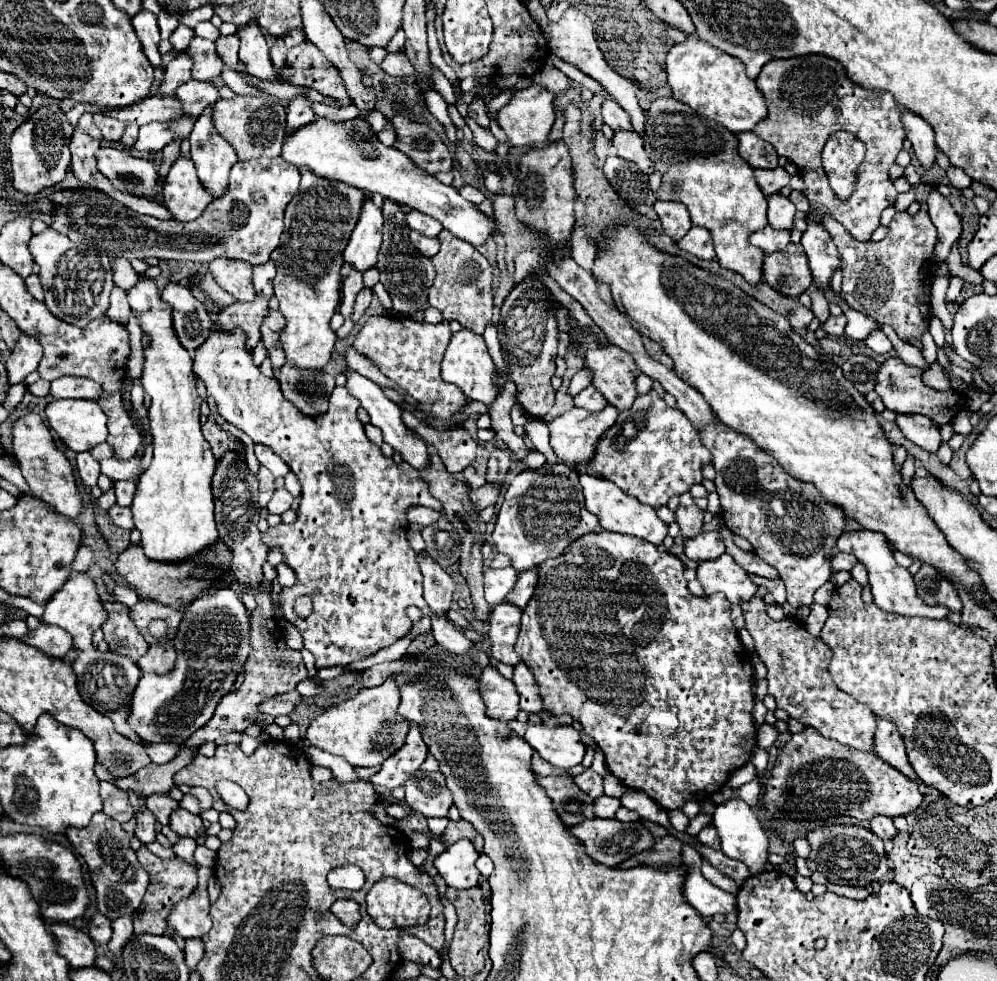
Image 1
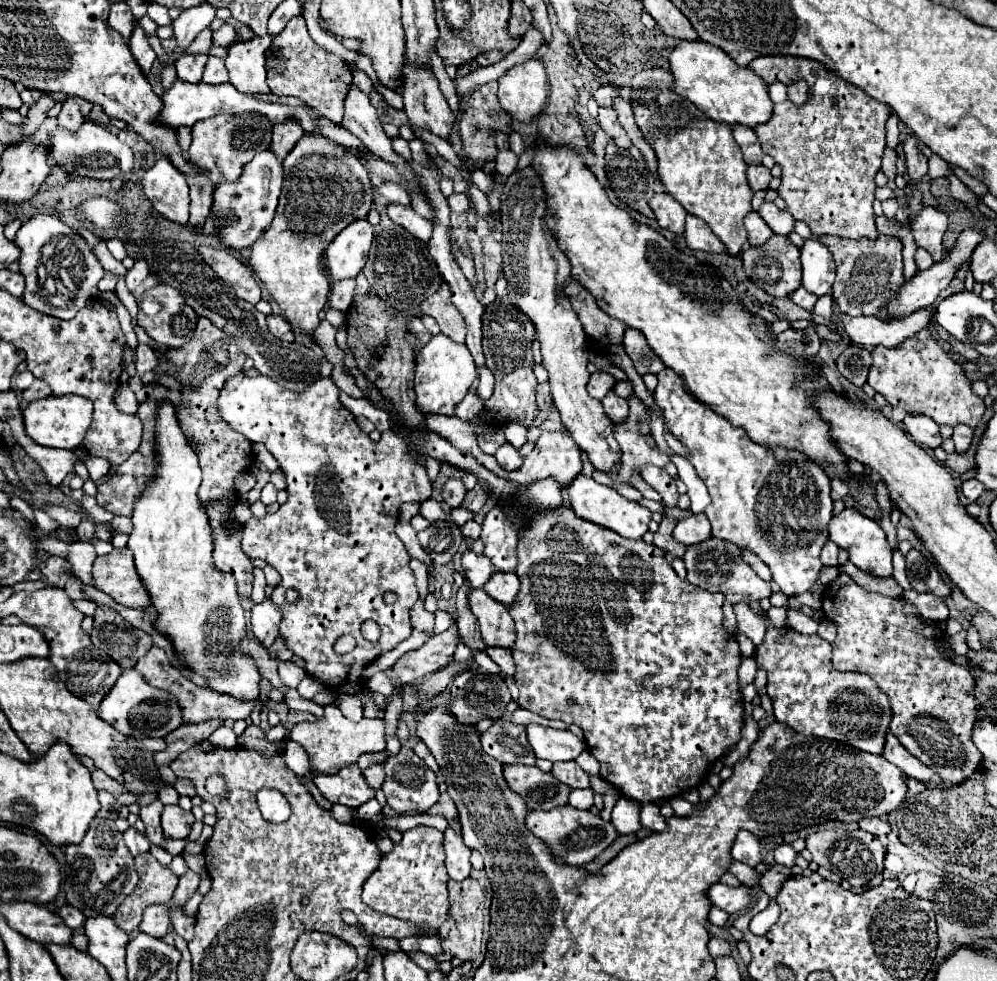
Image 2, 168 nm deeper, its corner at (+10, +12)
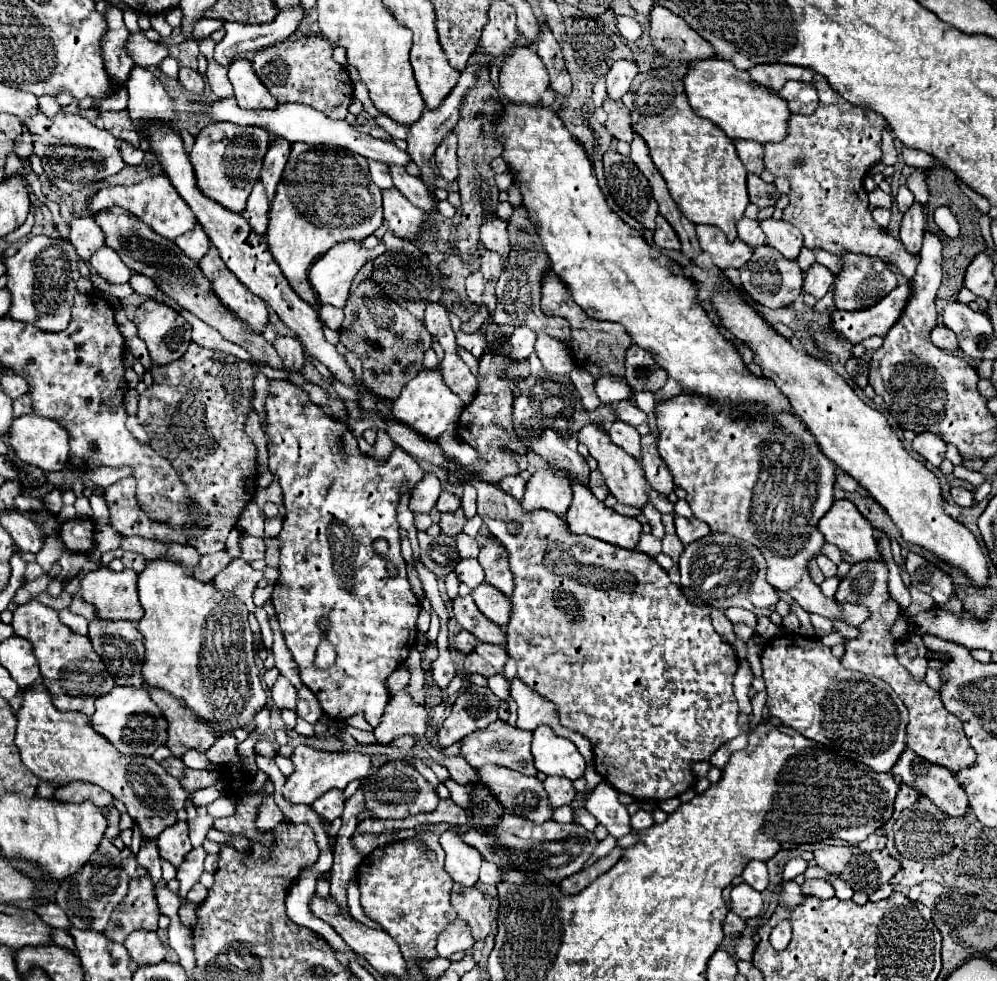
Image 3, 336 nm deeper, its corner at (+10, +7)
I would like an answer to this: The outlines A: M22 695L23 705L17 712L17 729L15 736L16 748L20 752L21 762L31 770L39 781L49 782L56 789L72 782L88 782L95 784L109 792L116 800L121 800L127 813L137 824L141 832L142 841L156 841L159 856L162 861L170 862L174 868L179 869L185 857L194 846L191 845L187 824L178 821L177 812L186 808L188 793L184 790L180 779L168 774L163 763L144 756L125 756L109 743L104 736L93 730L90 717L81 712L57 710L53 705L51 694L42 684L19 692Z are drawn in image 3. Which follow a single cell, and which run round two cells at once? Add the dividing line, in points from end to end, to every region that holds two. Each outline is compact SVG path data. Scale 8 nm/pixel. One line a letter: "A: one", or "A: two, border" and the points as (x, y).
A: two, border (178, 821), (165, 828), (155, 840)

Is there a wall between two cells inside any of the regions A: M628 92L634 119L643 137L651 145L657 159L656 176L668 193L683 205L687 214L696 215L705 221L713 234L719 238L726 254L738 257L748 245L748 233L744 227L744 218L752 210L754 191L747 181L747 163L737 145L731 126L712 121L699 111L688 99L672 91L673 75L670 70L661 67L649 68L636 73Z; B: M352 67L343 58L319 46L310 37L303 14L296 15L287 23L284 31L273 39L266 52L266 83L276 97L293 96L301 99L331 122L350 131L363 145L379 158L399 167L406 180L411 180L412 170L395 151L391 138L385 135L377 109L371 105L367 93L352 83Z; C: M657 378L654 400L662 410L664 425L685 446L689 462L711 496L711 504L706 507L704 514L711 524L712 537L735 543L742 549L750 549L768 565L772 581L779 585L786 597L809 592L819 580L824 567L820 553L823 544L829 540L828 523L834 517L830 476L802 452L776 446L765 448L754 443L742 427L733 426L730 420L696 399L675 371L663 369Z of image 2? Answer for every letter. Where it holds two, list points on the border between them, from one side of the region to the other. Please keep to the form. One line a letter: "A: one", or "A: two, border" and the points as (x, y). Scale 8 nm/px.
A: one
B: two, border (351, 81), (343, 101), (343, 113), (340, 123)
C: one

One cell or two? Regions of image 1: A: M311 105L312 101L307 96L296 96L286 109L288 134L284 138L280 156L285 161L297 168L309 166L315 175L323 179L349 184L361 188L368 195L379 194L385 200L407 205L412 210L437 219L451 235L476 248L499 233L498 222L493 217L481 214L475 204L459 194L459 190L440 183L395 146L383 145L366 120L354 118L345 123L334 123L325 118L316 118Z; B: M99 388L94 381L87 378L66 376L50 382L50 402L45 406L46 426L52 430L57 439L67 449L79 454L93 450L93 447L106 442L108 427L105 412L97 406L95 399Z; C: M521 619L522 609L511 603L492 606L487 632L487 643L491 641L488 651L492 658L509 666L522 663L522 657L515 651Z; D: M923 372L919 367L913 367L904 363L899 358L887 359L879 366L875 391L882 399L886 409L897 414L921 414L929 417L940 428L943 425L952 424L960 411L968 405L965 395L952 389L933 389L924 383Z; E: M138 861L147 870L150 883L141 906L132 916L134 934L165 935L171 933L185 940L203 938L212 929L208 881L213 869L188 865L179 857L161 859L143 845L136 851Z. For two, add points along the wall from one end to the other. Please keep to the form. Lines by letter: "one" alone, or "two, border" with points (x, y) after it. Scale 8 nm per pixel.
A: two, border (316, 118), (299, 130), (288, 134)
B: two, border (50, 400), (56, 398), (86, 398), (94, 400)
C: one
D: one
E: two, border (198, 867), (196, 886), (187, 897), (170, 909), (165, 918), (169, 931)

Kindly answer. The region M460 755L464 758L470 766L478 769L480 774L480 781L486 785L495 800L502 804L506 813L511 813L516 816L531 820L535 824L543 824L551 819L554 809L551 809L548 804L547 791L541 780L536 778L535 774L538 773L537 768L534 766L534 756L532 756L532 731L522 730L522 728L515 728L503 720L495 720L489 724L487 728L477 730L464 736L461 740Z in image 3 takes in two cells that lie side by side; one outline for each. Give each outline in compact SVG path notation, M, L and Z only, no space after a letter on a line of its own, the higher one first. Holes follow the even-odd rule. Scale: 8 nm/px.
M495 720L487 728L477 730L464 736L461 740L460 755L470 766L480 769L485 765L495 765L515 770L524 776L535 776L538 773L532 756L532 731L515 728L503 720Z
M485 765L478 769L478 773L481 783L490 789L492 796L502 804L506 813L524 817L535 824L543 824L551 819L554 809L551 809L548 804L547 791L543 782L536 776L524 776L515 770L495 765Z

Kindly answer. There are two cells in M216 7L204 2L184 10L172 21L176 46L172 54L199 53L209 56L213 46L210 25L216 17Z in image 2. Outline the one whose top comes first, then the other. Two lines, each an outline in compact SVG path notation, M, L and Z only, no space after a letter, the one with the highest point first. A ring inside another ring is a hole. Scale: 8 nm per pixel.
M204 2L184 10L177 19L173 20L172 27L176 46L171 53L179 56L185 54L195 37L210 27L216 17L215 11L216 7Z
M207 27L204 31L201 31L197 37L195 37L193 43L189 45L186 52L199 53L209 56L209 49L211 49L212 46L212 30L210 27Z

